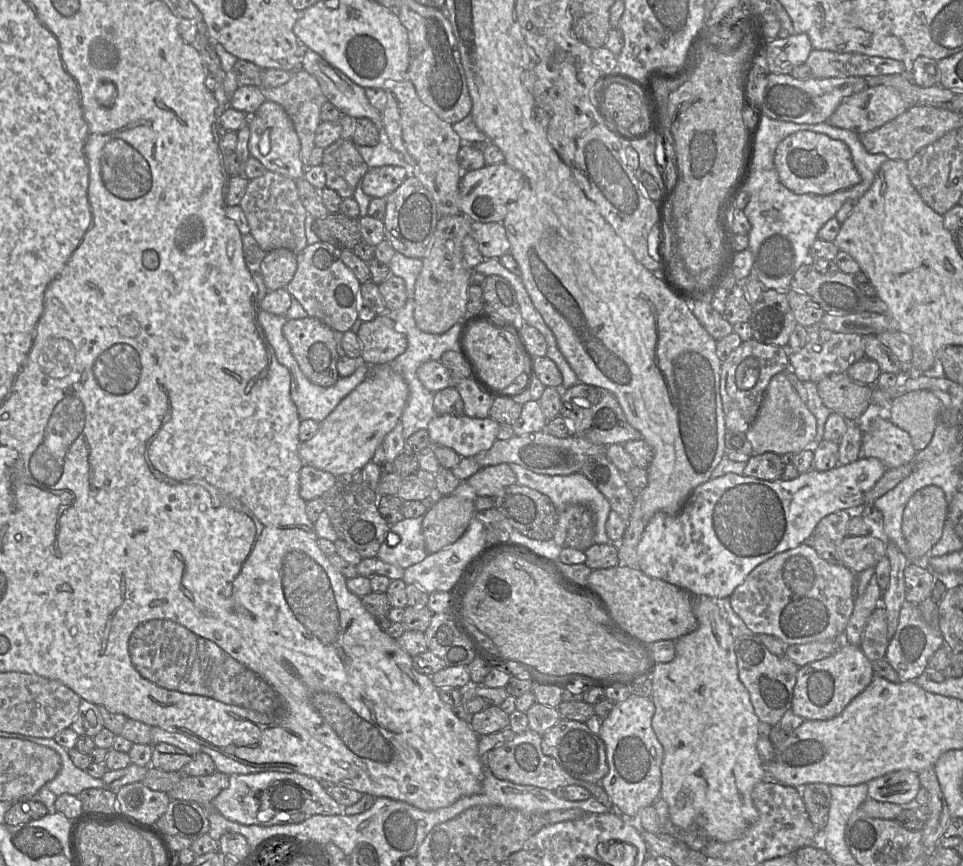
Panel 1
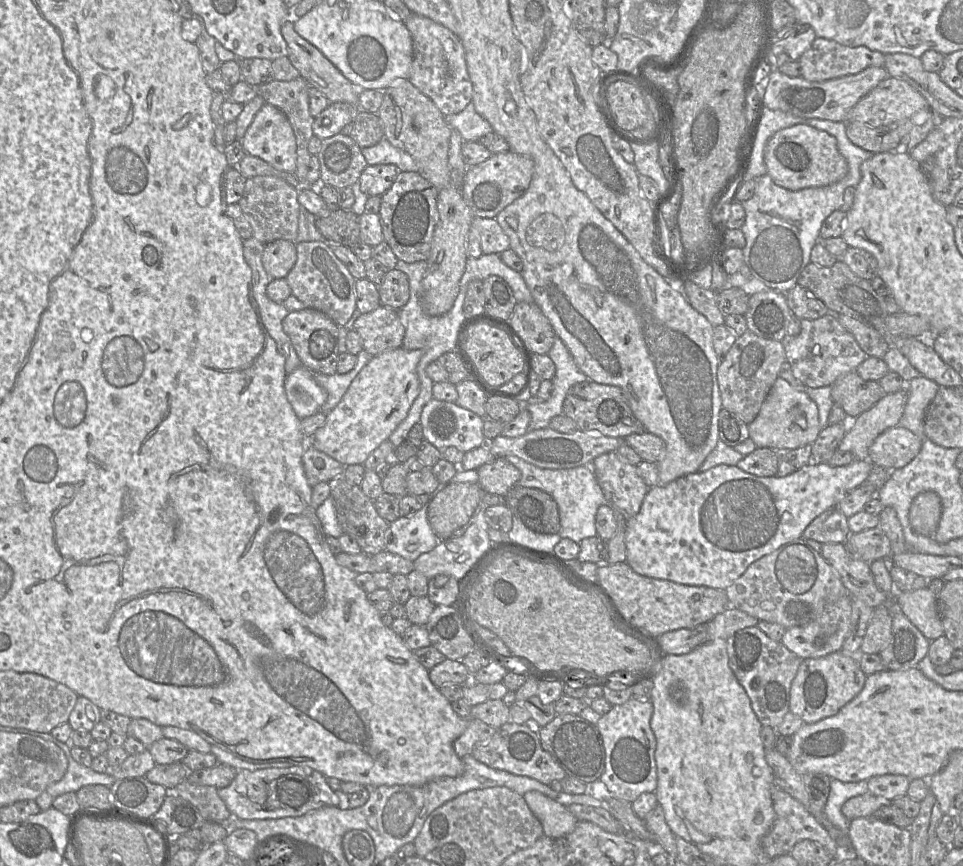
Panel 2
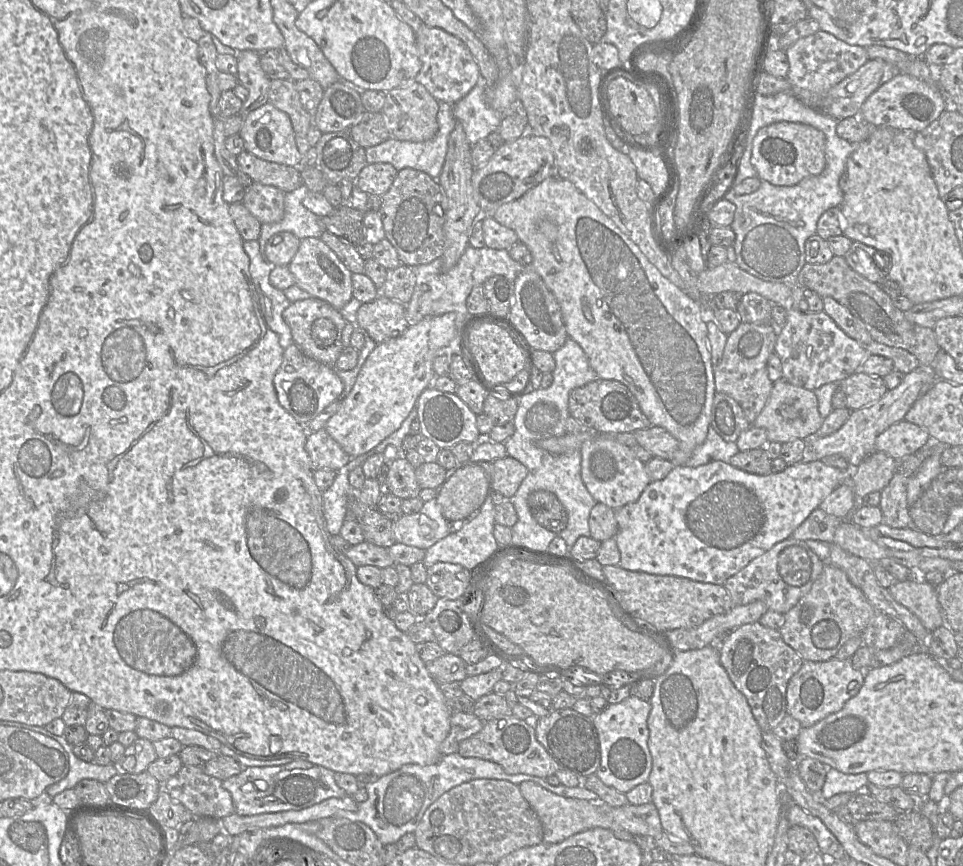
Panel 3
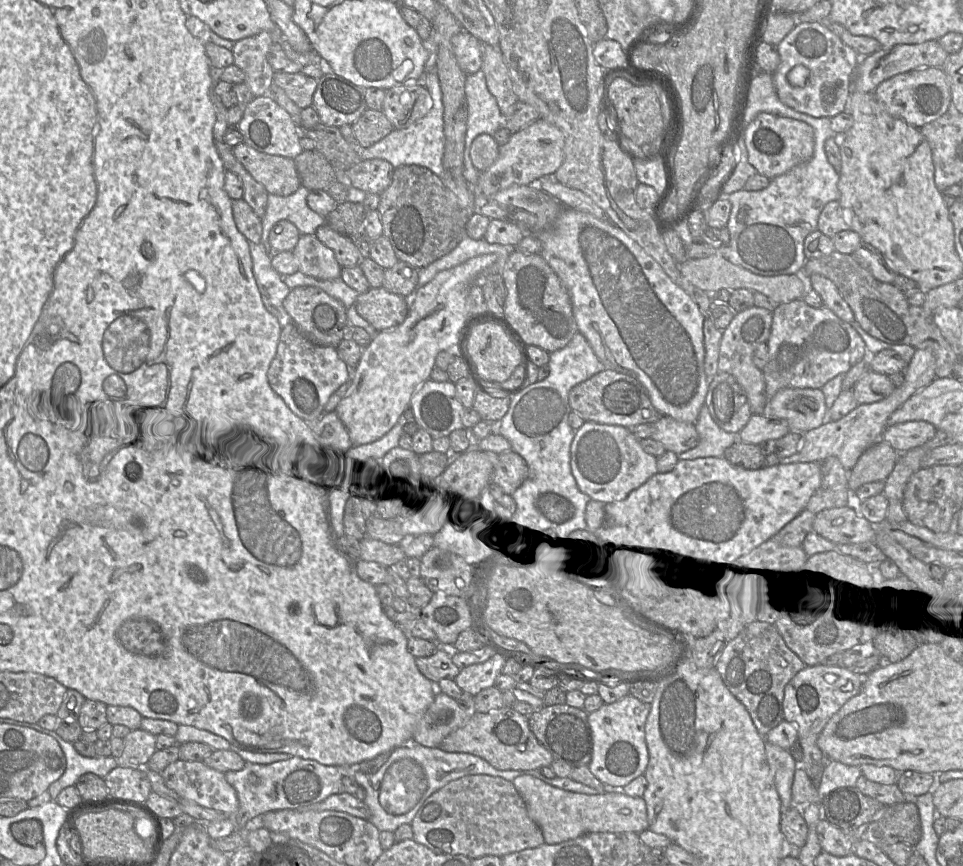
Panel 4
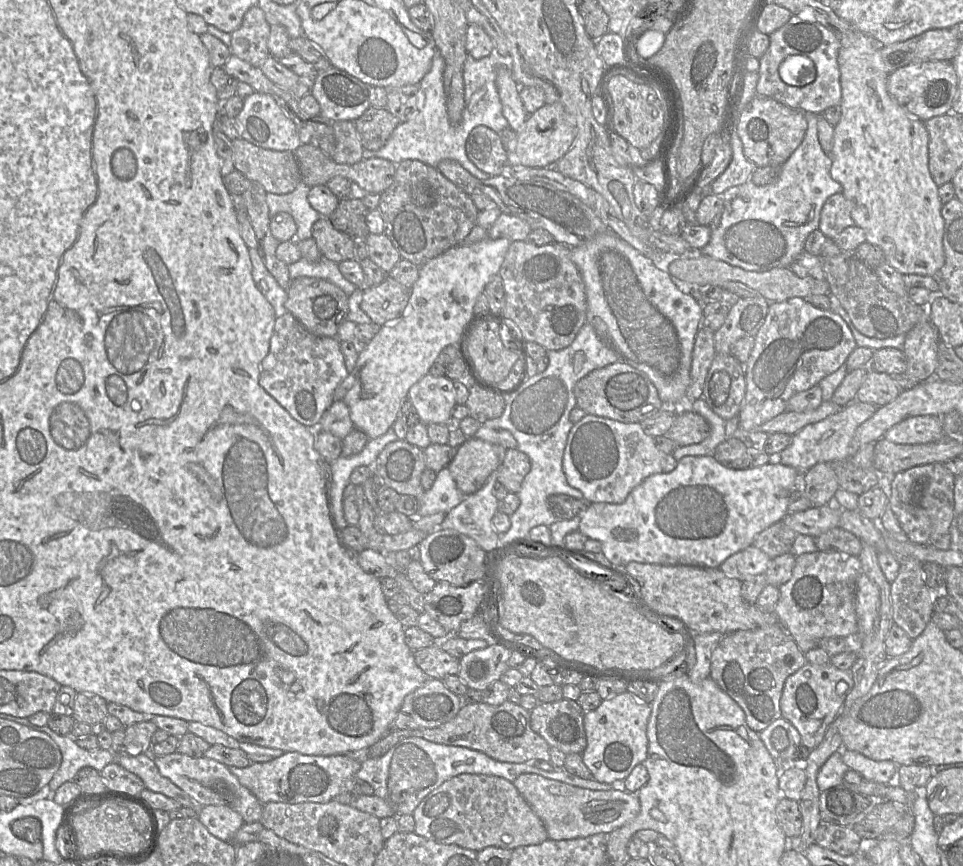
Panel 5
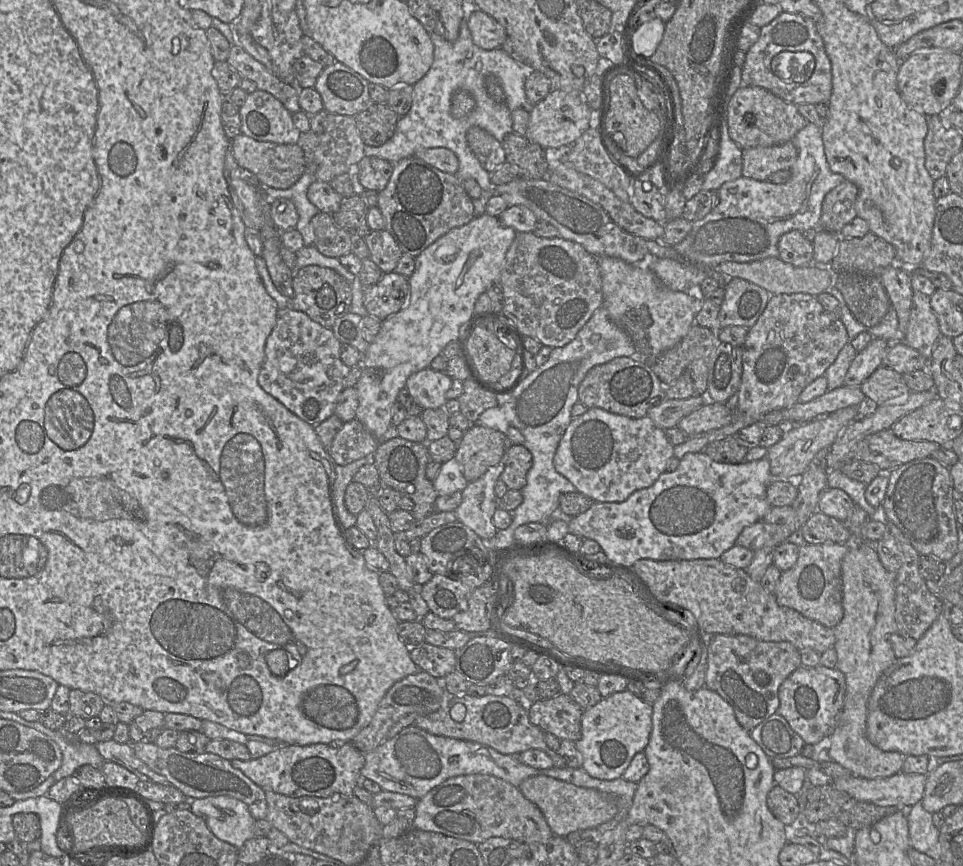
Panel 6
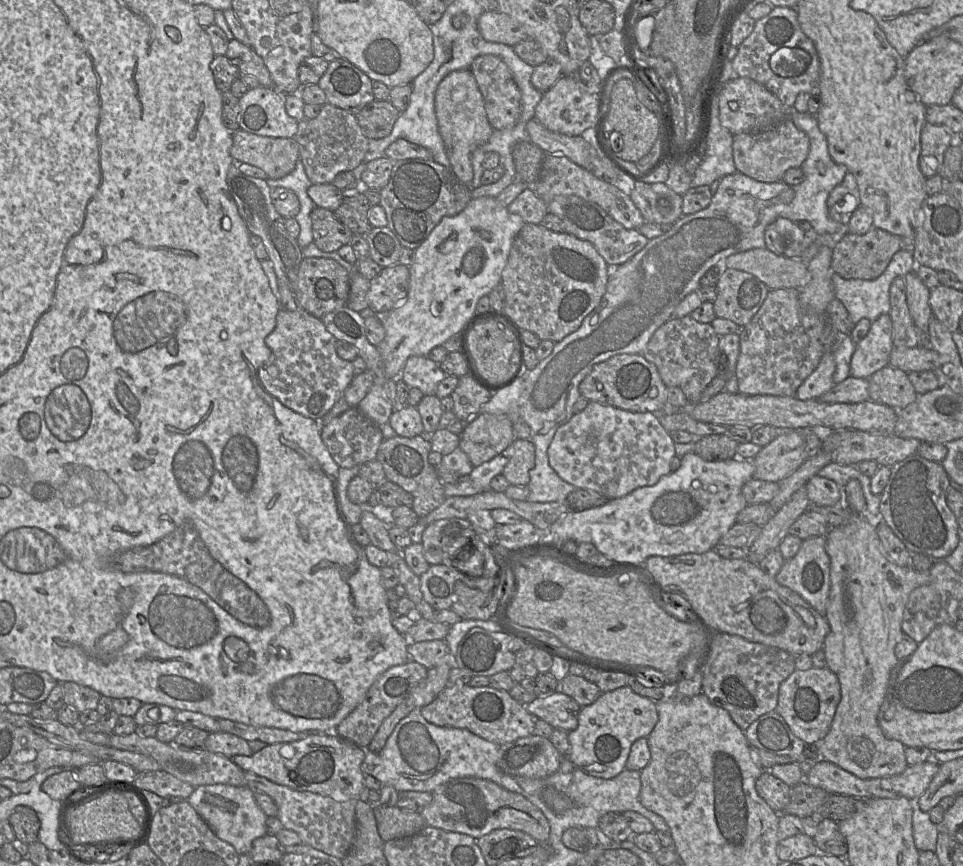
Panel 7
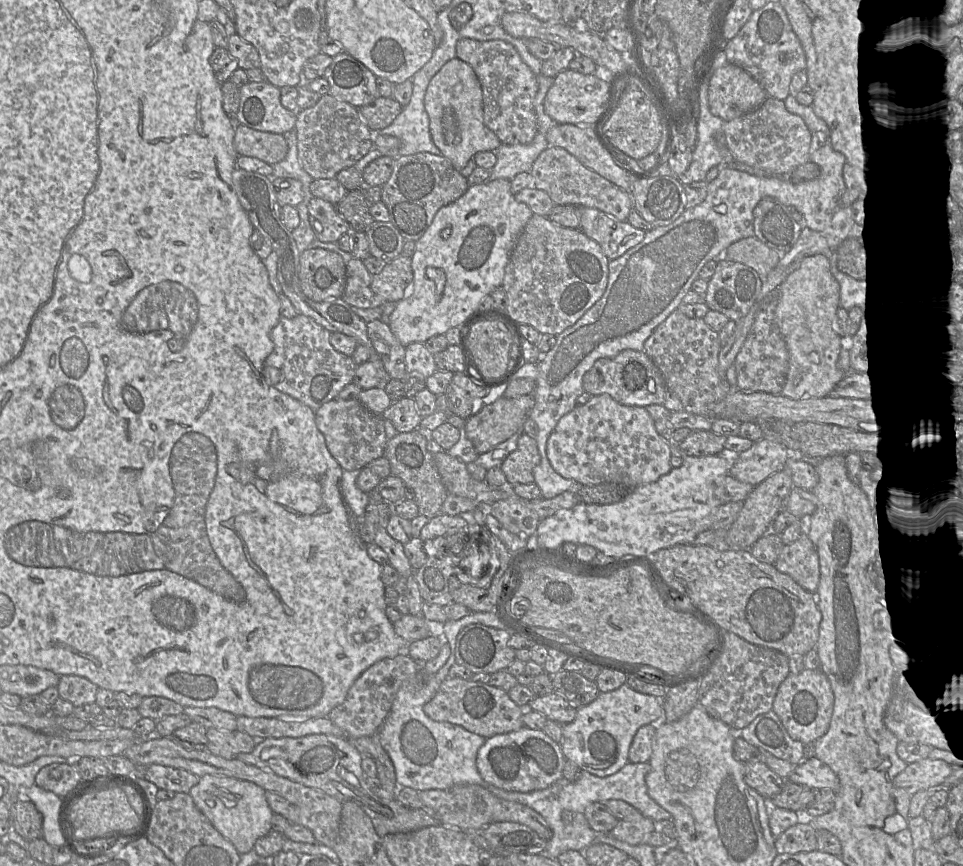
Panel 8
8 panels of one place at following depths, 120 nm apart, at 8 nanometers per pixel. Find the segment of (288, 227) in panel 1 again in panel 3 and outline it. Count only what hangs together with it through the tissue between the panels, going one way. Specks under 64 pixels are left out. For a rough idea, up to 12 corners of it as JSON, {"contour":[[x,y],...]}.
{"contour":[[259,182],[242,203],[261,224],[283,219],[285,192]]}

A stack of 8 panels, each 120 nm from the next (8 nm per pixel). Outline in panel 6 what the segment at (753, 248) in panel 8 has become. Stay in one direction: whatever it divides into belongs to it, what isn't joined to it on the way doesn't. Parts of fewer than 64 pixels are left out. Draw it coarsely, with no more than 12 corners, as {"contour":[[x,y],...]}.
{"contour":[[780,257],[718,268],[771,295],[817,296],[832,286],[830,264],[796,267]]}

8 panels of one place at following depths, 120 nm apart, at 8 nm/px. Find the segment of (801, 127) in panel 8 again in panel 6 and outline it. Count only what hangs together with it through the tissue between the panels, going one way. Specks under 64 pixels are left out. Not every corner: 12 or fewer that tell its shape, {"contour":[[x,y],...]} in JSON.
{"contour":[[792,141],[743,149],[743,176],[760,181],[790,170]]}

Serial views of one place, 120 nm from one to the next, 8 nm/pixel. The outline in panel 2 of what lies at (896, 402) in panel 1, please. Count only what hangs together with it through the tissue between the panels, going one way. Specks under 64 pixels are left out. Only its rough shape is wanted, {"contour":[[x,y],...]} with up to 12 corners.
{"contour":[[922,375],[905,386],[898,426],[924,440],[925,412],[940,386]]}

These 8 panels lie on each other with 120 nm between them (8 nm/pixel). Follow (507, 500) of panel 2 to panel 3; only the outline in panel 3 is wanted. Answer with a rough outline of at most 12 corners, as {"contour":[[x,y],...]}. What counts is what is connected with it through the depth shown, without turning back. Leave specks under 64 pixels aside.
{"contour":[[549,491],[527,499],[536,522],[559,534],[568,515]]}

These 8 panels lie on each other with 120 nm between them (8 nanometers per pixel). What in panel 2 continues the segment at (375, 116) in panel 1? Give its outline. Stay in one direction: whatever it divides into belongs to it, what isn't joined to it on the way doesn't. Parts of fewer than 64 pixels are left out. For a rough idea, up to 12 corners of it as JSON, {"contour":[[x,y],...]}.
{"contour":[[292,21],[281,34],[287,58],[310,86],[330,102],[358,106],[359,88]]}

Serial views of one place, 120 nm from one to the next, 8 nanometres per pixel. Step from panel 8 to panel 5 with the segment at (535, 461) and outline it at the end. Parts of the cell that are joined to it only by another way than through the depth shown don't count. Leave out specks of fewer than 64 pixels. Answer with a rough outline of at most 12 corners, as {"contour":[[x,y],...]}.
{"contour":[[518,448],[507,450],[498,481],[518,493],[531,469],[530,458]]}

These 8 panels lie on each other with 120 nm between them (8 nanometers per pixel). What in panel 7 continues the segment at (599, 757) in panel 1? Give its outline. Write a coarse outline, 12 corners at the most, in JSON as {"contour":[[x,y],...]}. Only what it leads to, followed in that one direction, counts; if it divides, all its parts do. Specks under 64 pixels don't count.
{"contour":[[562,692],[523,706],[553,728],[578,727],[581,706]]}

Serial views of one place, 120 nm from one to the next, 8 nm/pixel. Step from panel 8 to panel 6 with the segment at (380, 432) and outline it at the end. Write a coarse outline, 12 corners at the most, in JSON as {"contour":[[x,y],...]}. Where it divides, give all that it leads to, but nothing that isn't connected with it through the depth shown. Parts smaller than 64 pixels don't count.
{"contour":[[357,419],[345,422],[329,454],[347,465],[374,454],[379,440]]}

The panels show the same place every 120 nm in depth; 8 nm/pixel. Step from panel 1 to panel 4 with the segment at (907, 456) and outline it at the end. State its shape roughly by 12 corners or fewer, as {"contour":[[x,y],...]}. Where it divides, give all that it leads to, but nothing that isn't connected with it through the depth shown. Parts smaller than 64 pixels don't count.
{"contour":[[925,421],[888,426],[881,440],[898,454],[936,433]]}

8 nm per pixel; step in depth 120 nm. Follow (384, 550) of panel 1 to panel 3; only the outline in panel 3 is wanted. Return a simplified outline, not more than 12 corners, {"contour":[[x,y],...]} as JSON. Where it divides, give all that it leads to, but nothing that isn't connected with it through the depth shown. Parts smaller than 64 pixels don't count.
{"contour":[[436,499],[393,522],[396,542],[427,550],[450,533]]}

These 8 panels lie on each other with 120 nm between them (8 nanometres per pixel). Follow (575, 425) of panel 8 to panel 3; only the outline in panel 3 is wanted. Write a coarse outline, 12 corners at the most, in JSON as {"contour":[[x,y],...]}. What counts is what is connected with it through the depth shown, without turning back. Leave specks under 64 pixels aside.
{"contour":[[614,435],[580,449],[591,496],[612,509],[651,482],[644,462]]}

